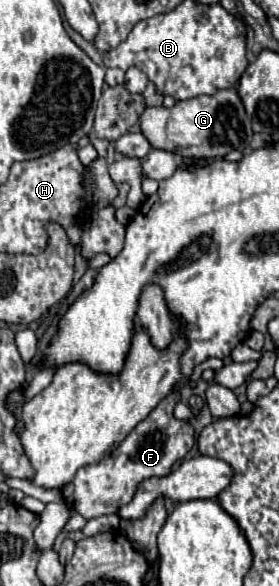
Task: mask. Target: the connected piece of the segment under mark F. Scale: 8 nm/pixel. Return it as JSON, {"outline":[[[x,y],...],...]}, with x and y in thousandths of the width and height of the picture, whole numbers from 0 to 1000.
{"outline":[[[645,672],[595,676],[538,706],[516,713],[452,747],[444,754],[373,785],[344,792],[294,795],[265,819],[265,857],[258,867],[280,870],[301,884],[344,884],[366,877],[416,877],[423,867],[466,860],[487,843],[495,826],[530,816],[602,812],[616,795],[645,788],[695,761],[695,730],[667,717],[624,713],[624,693],[645,683]]]}

